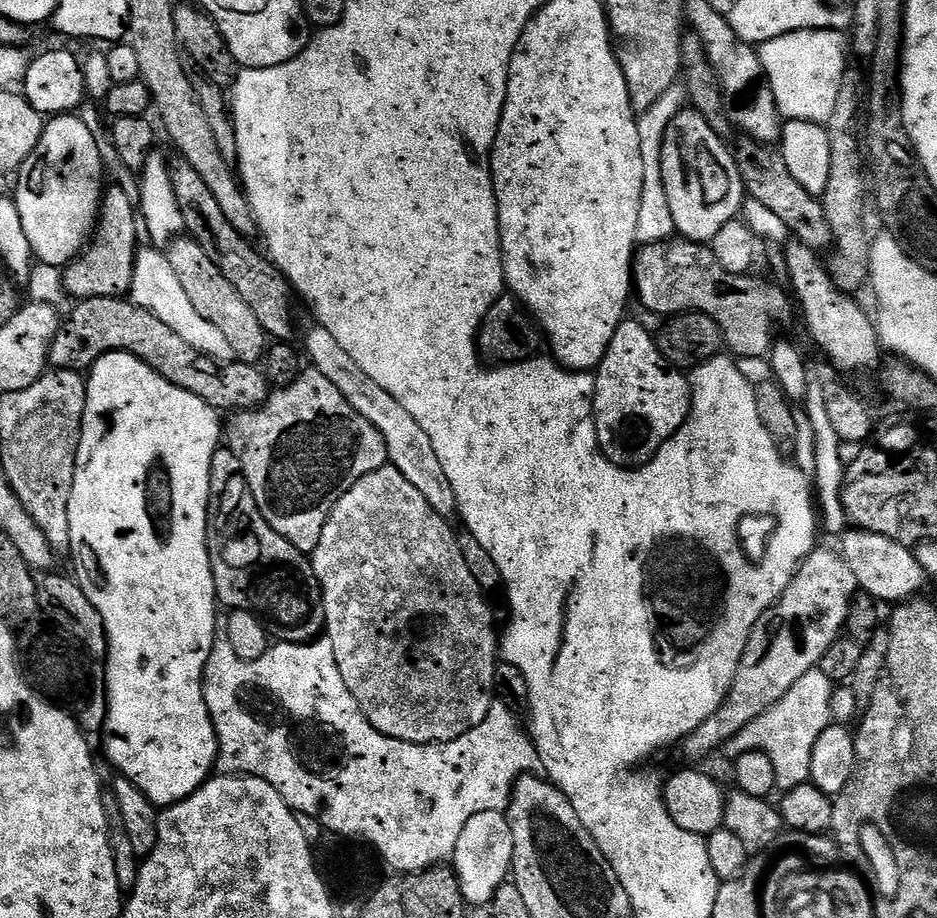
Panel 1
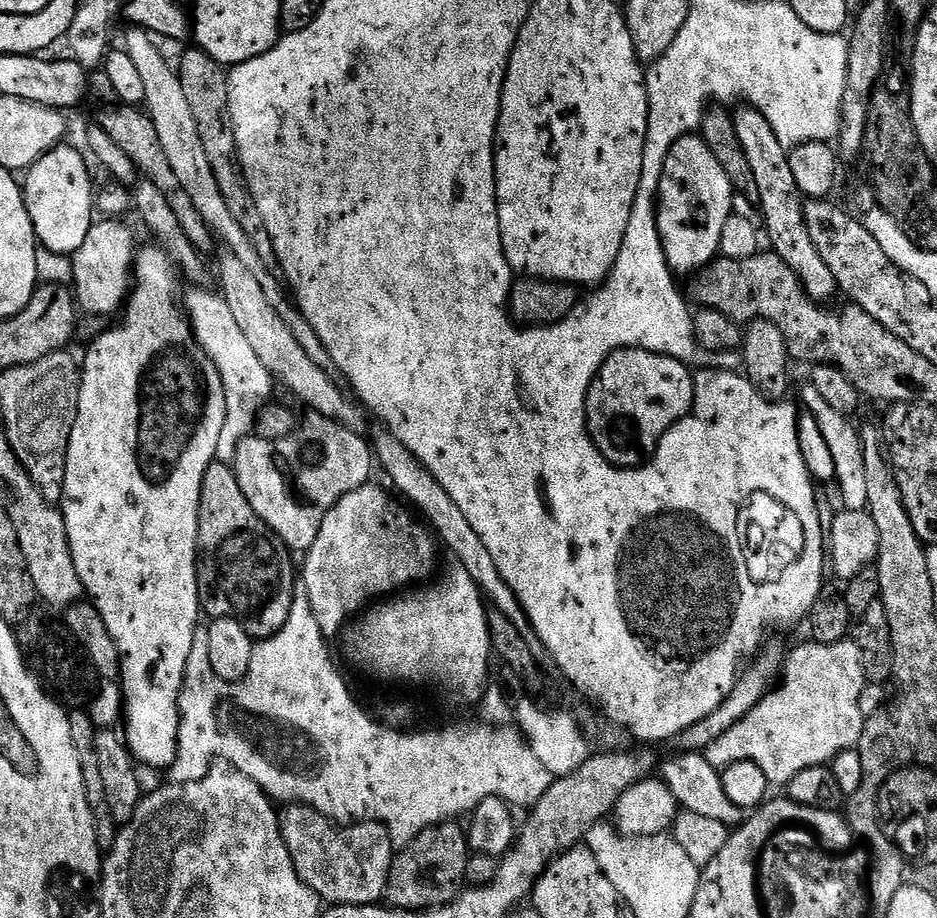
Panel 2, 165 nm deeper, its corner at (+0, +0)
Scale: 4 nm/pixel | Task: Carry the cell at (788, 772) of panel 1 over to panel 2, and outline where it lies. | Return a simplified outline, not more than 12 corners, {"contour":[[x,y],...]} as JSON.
{"contour":[[855,639],[787,653],[706,755],[769,785],[859,745]]}

